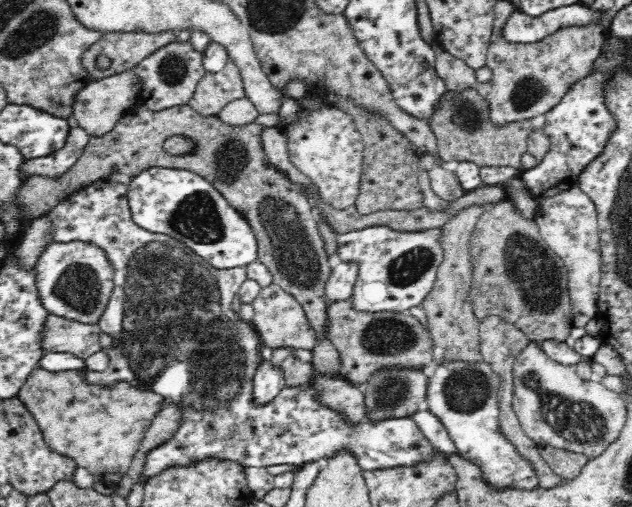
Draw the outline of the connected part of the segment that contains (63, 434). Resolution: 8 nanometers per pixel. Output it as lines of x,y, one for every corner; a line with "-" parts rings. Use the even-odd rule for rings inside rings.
38,365
17,396
36,418
45,443
53,451
72,459
115,491
130,472
140,443
165,399
128,380
116,380
113,384
88,382
86,372
86,368
54,371

